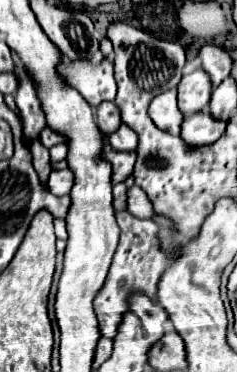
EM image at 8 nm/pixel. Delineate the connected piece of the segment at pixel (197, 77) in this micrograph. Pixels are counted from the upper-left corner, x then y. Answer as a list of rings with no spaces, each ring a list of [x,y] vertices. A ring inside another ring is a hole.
[[[195,70],[181,78],[177,88],[177,104],[185,116],[205,110],[209,106],[209,98],[211,98],[211,80],[203,70]]]

